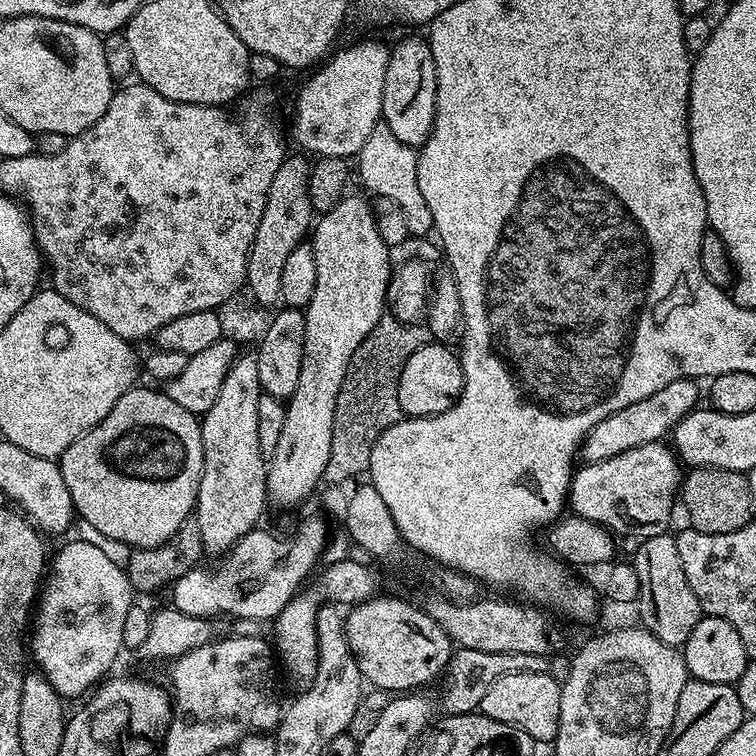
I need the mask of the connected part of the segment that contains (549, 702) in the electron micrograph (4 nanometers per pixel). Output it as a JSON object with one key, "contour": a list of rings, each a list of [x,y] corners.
{"contour":[[[506,672],[493,679],[490,690],[486,690],[486,698],[482,698],[479,711],[530,734],[534,742],[555,741],[558,718],[562,714],[561,681],[555,680],[548,672]]]}

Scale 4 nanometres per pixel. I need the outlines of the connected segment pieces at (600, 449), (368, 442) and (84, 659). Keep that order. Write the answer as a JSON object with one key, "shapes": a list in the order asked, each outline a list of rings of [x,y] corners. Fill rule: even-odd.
{"shapes":[[[[695,379],[675,380],[670,386],[662,386],[650,398],[642,398],[642,402],[630,402],[622,410],[614,410],[598,426],[588,431],[582,445],[582,460],[584,464],[606,462],[606,458],[614,458],[618,454],[626,454],[626,450],[634,450],[638,446],[646,446],[663,441],[671,433],[686,414],[690,414],[701,403],[700,388]]],[[[385,314],[370,330],[370,334],[354,350],[354,358],[348,367],[342,390],[336,399],[334,410],[334,438],[330,446],[330,462],[326,462],[324,480],[329,485],[343,485],[344,480],[364,476],[370,462],[370,450],[374,442],[390,426],[402,418],[398,406],[398,378],[406,358],[423,344],[429,343],[428,329],[423,323],[404,323],[392,314]]],[[[73,538],[65,548],[57,550],[53,560],[51,557],[34,608],[34,623],[30,628],[30,656],[36,659],[35,667],[47,678],[50,686],[54,686],[58,695],[65,698],[83,697],[113,671],[112,663],[119,658],[124,648],[122,630],[126,612],[134,605],[132,587],[134,584],[129,573],[114,566],[114,562],[110,562],[110,558],[106,558],[106,554],[102,554],[102,550],[98,550],[98,546],[89,540]]]]}

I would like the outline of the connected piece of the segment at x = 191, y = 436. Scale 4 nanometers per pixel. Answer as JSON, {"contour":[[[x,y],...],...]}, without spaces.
{"contour":[[[135,386],[122,394],[100,424],[82,433],[59,456],[58,463],[62,478],[66,478],[66,490],[70,490],[72,505],[76,507],[76,516],[83,523],[94,526],[94,530],[106,534],[106,538],[118,538],[136,550],[161,548],[181,531],[184,519],[187,516],[189,519],[196,507],[204,469],[200,420],[178,406],[167,391],[155,392],[152,388]]]}

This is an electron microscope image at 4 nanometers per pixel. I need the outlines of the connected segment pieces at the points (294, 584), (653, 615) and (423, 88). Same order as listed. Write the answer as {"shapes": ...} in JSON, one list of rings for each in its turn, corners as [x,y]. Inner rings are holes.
{"shapes":[[[[323,515],[320,516],[306,517],[297,526],[296,533],[286,537],[285,540],[279,540],[274,533],[267,532],[264,526],[257,526],[251,532],[247,532],[233,548],[223,553],[217,559],[220,561],[213,568],[189,567],[187,574],[179,576],[170,585],[171,607],[181,611],[182,614],[192,616],[209,618],[228,616],[228,618],[258,618],[269,622],[274,621],[283,607],[296,596],[300,589],[304,588],[306,581],[317,571],[318,565],[321,563],[324,548],[329,542],[330,529],[328,530],[327,524],[329,521]]],[[[675,535],[645,536],[636,548],[634,563],[638,570],[639,623],[654,638],[666,642],[671,648],[680,648],[690,638],[694,626],[701,618],[700,603],[686,582],[686,570],[682,570],[682,558],[678,558]]],[[[408,36],[396,45],[391,45],[386,66],[386,82],[382,86],[382,123],[390,126],[390,130],[414,149],[423,148],[428,136],[432,133],[436,117],[436,67],[434,54],[430,50],[427,39]]]]}

